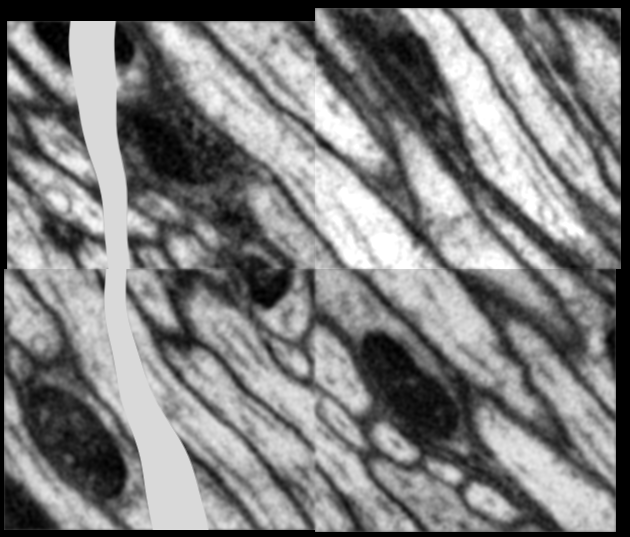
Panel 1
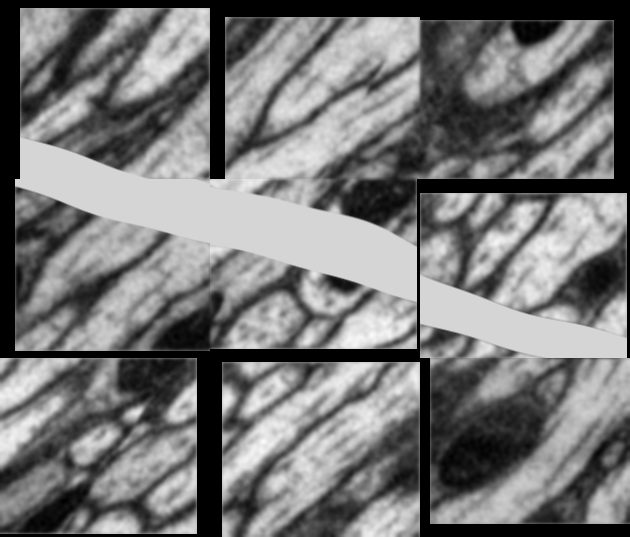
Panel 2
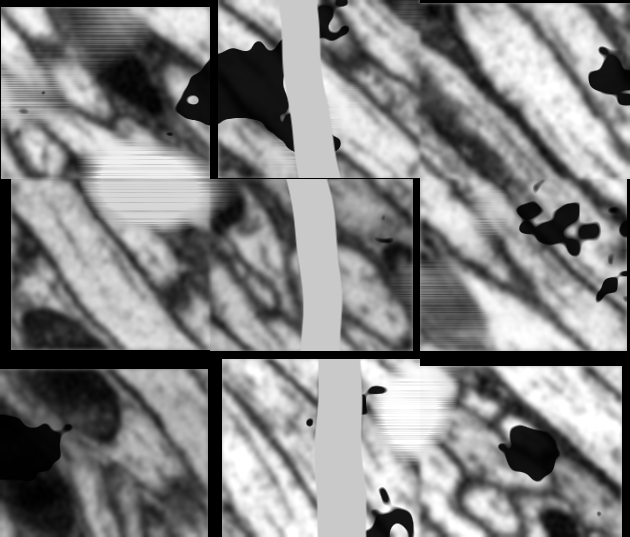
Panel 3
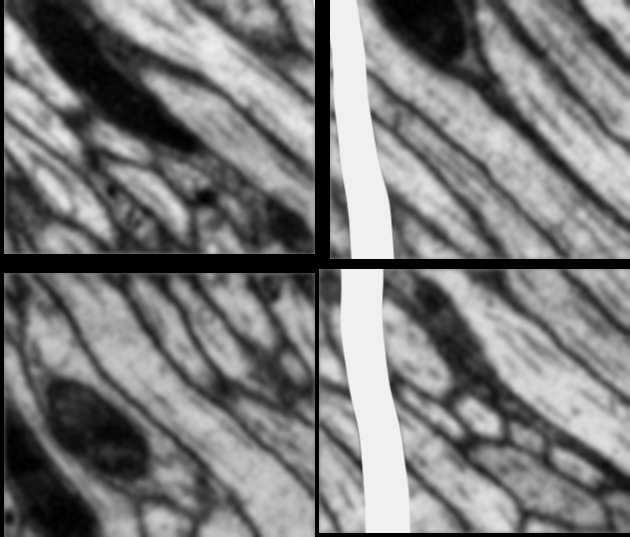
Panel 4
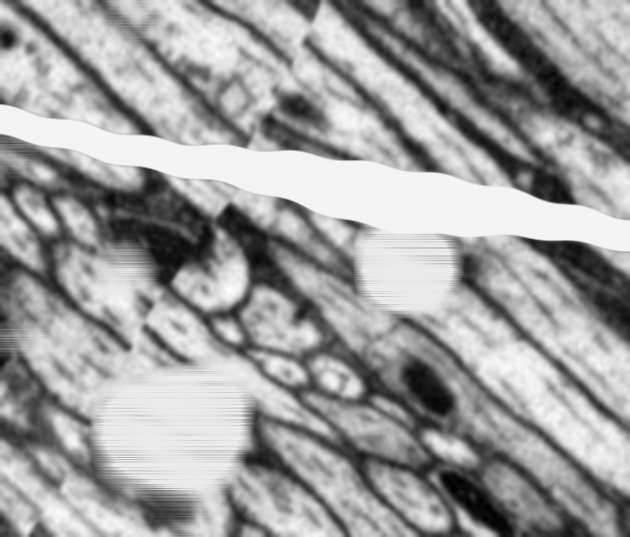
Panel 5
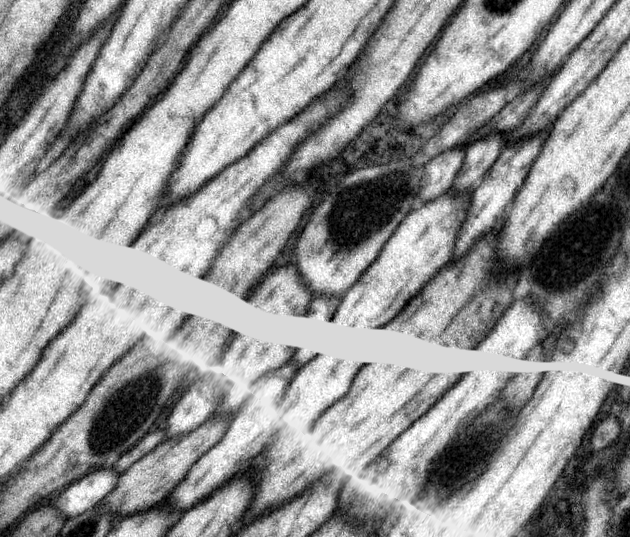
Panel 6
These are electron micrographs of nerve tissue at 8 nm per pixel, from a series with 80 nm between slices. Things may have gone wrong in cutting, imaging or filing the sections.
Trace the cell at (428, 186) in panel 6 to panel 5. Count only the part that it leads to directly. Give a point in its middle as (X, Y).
(77, 218)

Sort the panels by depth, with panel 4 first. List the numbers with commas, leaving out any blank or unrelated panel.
4, 3, 1, 2, 6, 5

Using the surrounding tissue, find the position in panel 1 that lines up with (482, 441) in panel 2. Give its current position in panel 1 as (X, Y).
(89, 441)

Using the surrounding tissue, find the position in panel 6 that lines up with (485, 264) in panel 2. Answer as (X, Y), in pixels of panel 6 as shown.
(463, 248)

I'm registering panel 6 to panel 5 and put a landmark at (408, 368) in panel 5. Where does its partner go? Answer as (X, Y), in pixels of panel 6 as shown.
(135, 398)

